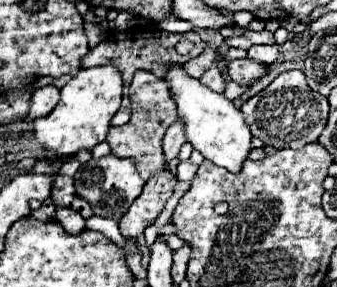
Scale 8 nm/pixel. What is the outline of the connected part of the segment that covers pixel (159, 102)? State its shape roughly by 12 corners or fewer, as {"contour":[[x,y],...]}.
{"contour":[[147,71],[129,87],[131,121],[109,129],[139,175],[167,169],[161,143],[177,119],[167,83]]}

